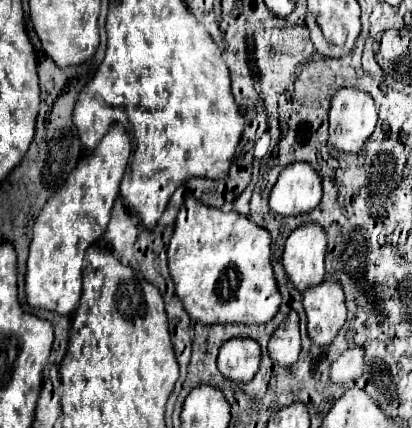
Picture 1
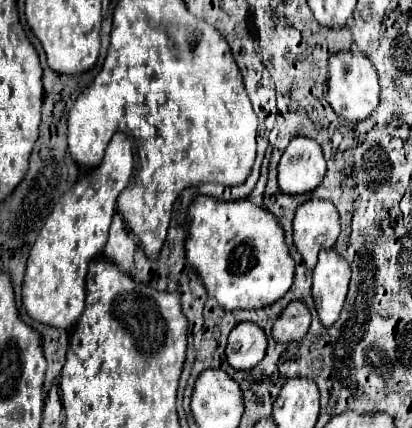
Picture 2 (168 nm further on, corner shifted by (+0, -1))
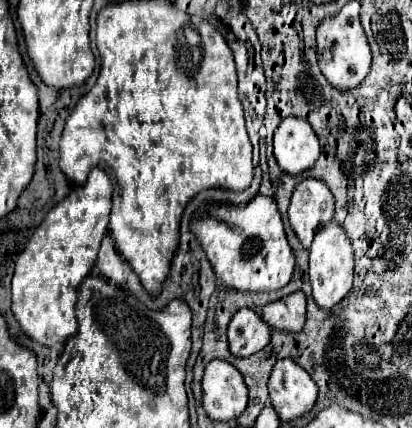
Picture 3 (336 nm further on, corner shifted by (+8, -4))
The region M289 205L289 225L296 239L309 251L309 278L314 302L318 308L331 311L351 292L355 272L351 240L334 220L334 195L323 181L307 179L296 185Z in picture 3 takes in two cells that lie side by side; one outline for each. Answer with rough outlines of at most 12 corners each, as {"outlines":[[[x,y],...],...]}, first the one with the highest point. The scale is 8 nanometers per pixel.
{"outlines":[[[318,179],[296,185],[288,207],[307,251],[335,219],[335,199]],[[335,220],[309,248],[316,306],[333,310],[351,292],[354,249]]]}

